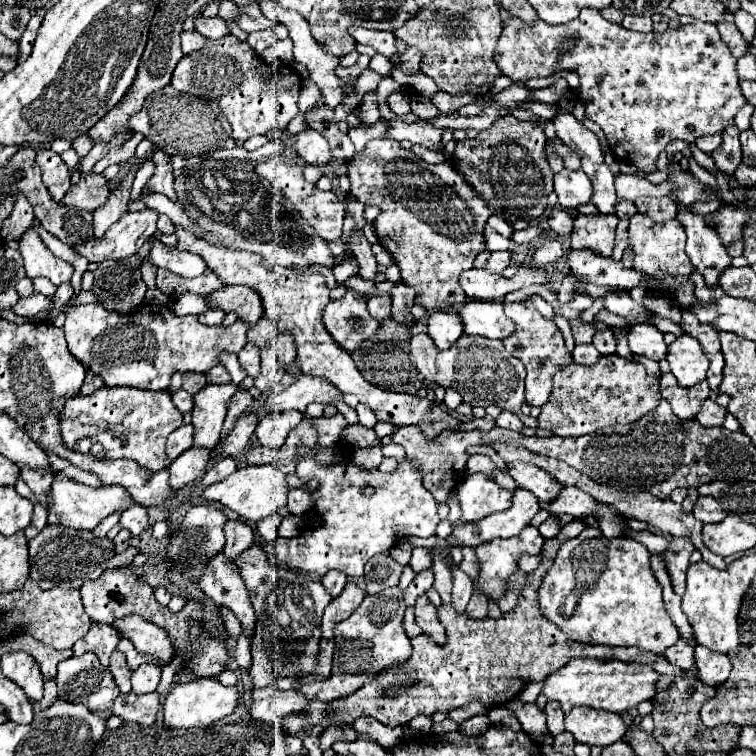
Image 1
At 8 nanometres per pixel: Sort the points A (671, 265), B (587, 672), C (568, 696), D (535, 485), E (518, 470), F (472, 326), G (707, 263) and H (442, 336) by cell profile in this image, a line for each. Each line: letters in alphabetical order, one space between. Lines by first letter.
A
B C
D E
F
G
H

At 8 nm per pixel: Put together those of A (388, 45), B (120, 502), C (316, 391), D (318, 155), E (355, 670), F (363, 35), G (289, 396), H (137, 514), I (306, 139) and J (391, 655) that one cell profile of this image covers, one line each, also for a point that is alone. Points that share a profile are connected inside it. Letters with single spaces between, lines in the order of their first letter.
A F
B
C G
D I
E J
H

